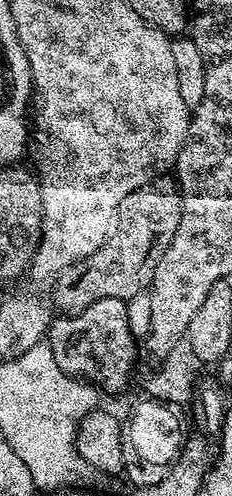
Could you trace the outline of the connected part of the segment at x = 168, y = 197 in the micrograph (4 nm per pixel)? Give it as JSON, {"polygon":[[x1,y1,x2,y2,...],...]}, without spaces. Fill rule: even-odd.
{"polygon":[[174,178,152,179,141,189,129,193,119,206,119,226,103,242,101,249,69,264,54,276,52,283,55,284,49,294,54,310,63,315,76,315,89,309,93,301,126,301,144,294,150,288,153,269,157,269,161,253,165,253,169,241,173,241,180,221,181,197]]}

